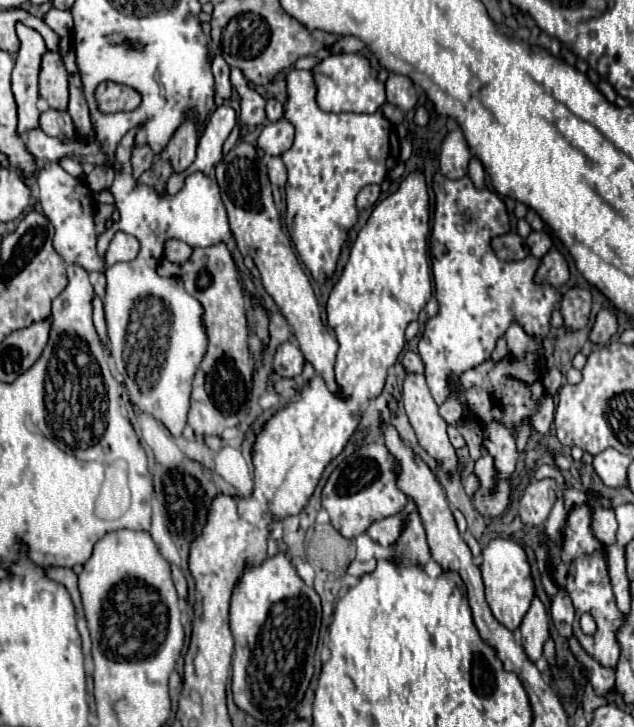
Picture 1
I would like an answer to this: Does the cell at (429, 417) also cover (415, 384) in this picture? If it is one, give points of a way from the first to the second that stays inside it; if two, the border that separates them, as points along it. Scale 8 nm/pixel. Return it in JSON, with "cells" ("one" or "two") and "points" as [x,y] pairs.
{"cells":"one","points":[[427,399]]}

